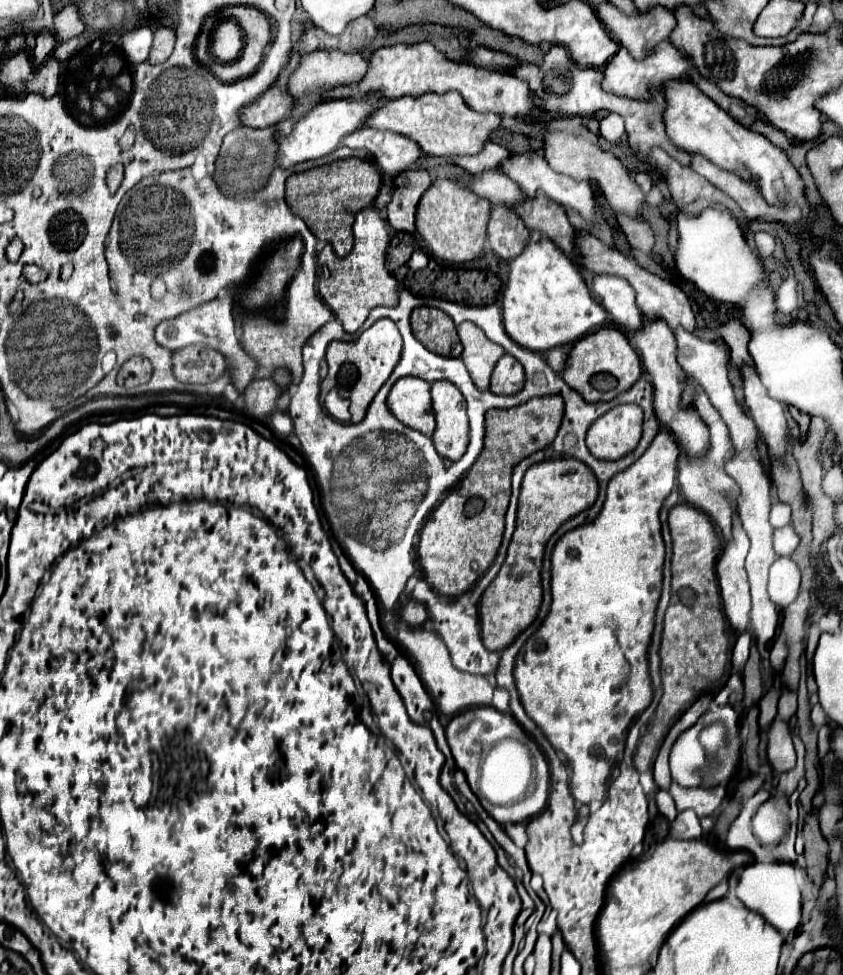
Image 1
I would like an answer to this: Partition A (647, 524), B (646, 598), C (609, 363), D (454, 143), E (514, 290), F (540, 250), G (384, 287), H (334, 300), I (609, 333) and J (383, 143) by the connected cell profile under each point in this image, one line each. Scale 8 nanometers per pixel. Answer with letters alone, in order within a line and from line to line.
A B
C I
D
E F
G H
J

